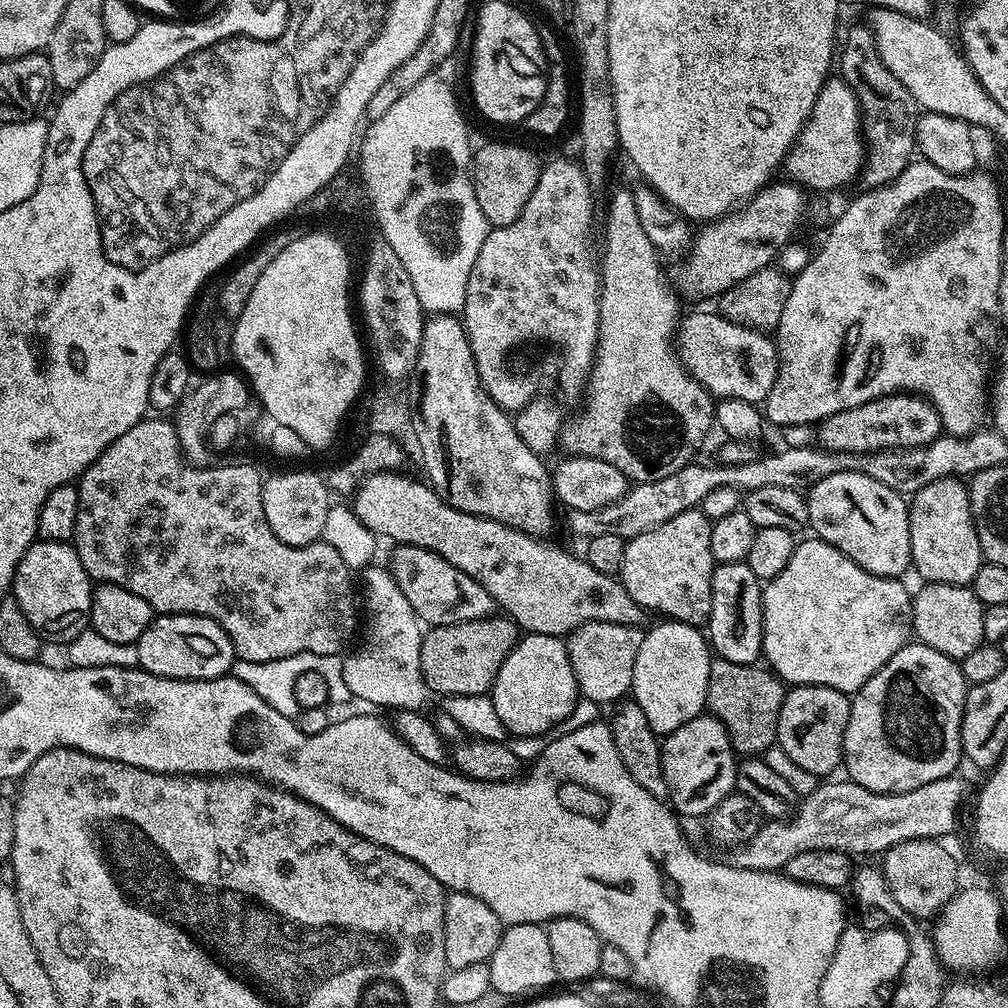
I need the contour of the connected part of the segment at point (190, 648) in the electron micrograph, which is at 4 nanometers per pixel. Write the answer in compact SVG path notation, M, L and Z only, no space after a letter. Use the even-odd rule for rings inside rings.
M190 612L175 614L160 614L152 621L152 625L136 639L138 650L137 665L146 672L153 672L156 676L166 676L170 680L213 680L219 676L227 676L232 671L234 661L237 659L232 640L209 616L197 616Z

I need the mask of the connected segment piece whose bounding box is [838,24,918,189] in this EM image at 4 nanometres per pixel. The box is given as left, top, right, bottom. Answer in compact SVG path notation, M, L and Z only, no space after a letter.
M856 24L848 33L843 33L842 47L838 52L838 72L844 77L845 82L852 88L852 93L860 103L860 118L865 128L862 141L866 149L866 155L862 165L862 180L865 180L869 189L881 188L889 184L913 159L916 147L916 121L918 117L918 105L886 70L886 62L878 54L878 46L872 37L871 27Z

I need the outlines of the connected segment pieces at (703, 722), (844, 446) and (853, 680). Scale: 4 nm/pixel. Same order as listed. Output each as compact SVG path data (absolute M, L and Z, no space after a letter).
M701 714L678 726L678 730L663 737L660 745L660 765L668 787L667 803L681 817L706 817L721 801L733 795L737 763L728 731L715 716Z
M911 394L880 396L862 406L826 416L818 425L821 449L830 452L886 452L894 448L921 448L942 435L934 406Z
M819 538L811 539L801 539L796 545L790 562L786 562L786 570L782 570L782 574L778 574L774 579L763 585L764 647L762 656L765 661L768 659L766 661L767 667L781 681L787 682L789 685L817 684L818 686L833 688L845 694L854 694L867 680L874 678L874 674L878 674L878 670L882 670L882 666L886 666L886 662L890 662L890 658L894 658L894 654L898 654L898 650L902 650L904 644L909 643L910 637L913 635L912 596L910 592L904 589L903 583L905 581L903 579L870 574L859 568L850 558L846 558L846 554L842 554L837 548L830 546L824 540Z

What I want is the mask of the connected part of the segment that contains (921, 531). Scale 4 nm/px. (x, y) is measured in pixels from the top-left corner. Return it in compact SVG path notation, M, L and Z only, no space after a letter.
M947 476L930 486L922 486L911 497L908 506L910 518L911 567L929 584L971 585L978 574L982 557L980 543L972 517L968 484L963 479Z

